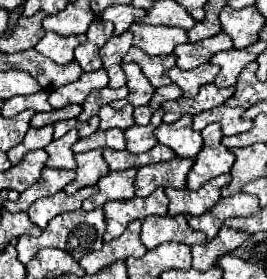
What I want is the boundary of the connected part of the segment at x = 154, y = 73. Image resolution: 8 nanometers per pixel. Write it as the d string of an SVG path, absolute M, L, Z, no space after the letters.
M135 46L123 56L123 62L135 62L141 66L143 74L147 76L147 80L159 88L159 86L167 86L171 84L171 80L165 76L165 70L175 66L175 54L167 54L167 56L149 56L143 50L137 50Z

